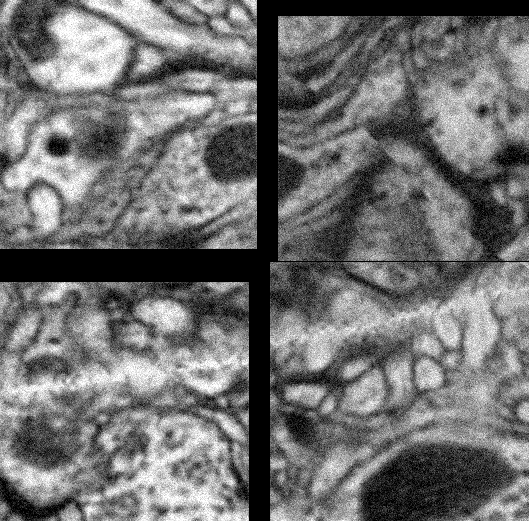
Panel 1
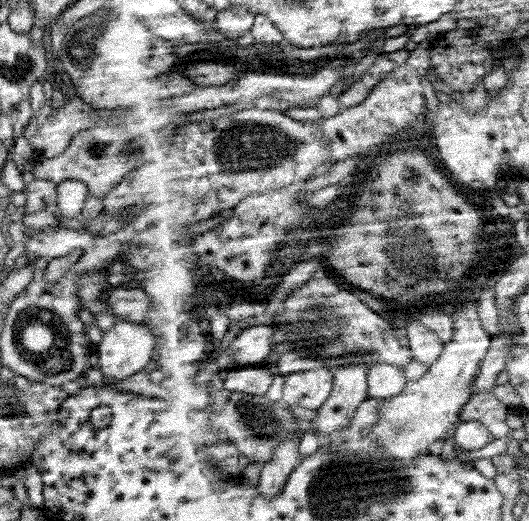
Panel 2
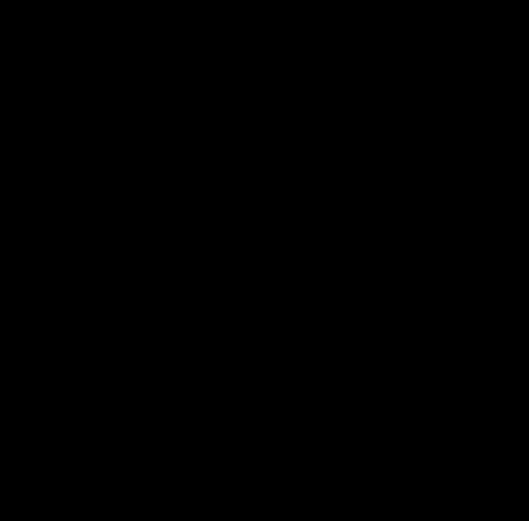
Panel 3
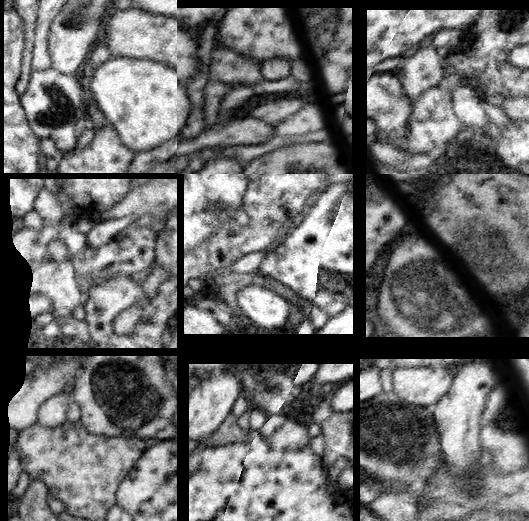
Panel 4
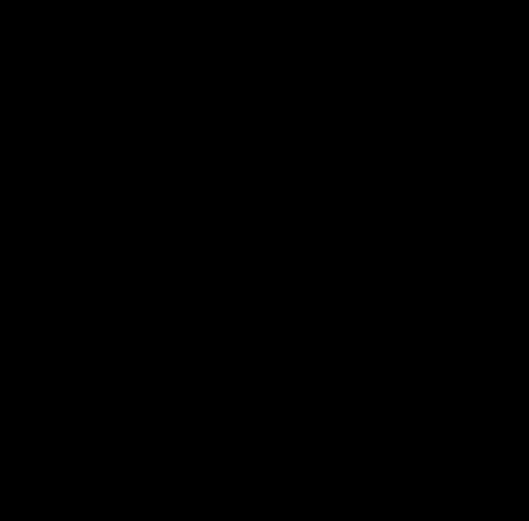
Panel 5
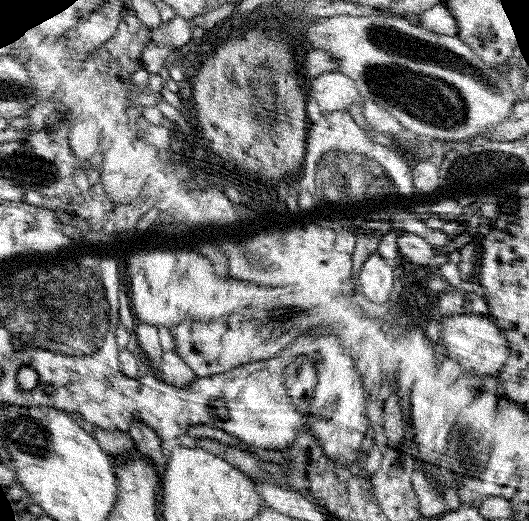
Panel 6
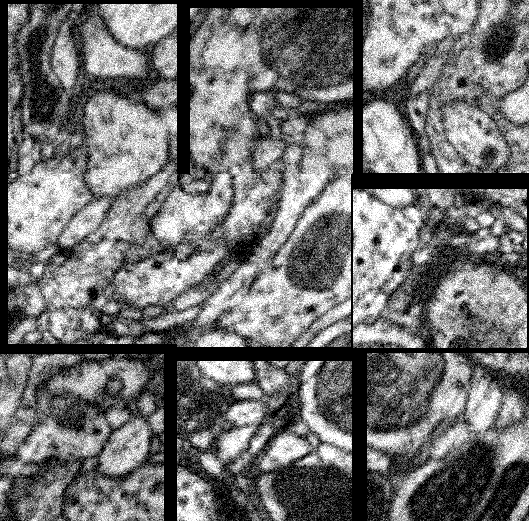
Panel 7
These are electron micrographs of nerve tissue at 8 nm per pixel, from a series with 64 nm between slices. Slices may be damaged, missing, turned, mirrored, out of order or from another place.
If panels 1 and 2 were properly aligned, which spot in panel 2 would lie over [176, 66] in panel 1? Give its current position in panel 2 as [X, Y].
[185, 60]

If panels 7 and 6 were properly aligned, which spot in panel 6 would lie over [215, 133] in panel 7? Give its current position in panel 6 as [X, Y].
[166, 409]

